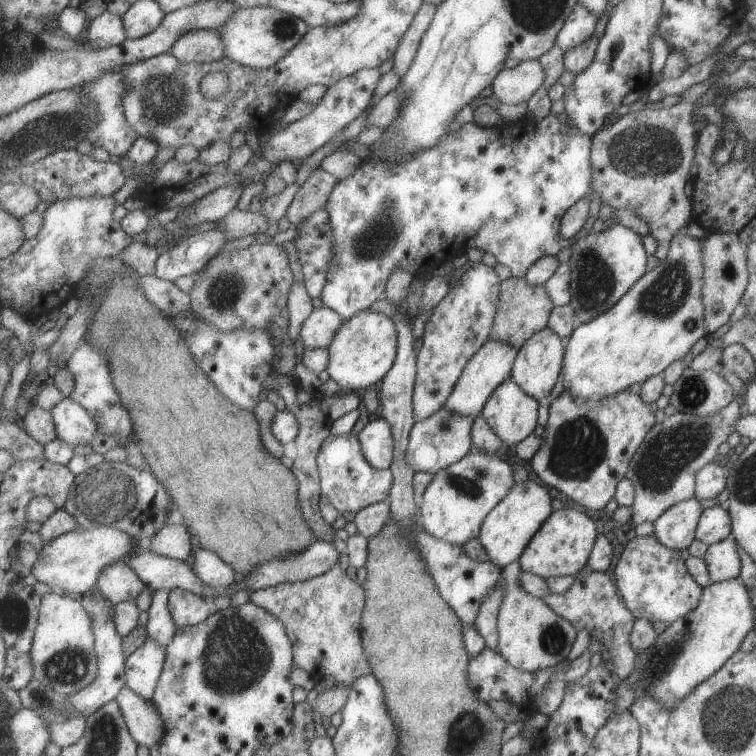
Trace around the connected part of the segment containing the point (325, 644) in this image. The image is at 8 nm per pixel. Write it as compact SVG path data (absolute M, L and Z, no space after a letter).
M335 564L335 566L333 566L333 568L331 568L331 570L329 570L326 574L314 577L313 579L307 581L299 581L295 582L295 584L279 584L279 586L275 586L275 588L270 587L253 591L250 593L250 601L258 606L261 606L261 608L265 608L267 612L271 612L273 616L277 616L279 620L286 625L286 632L290 634L290 640L294 642L294 662L296 667L301 668L301 670L305 671L315 681L320 681L326 676L331 676L335 684L345 684L345 686L351 686L355 680L361 678L361 676L370 675L371 672L370 664L366 660L366 652L362 648L361 640L361 622L363 608L365 607L366 602L365 596L366 590L363 589L363 586L355 583L355 580L349 580L349 578L345 576L345 572L343 572L343 566L341 566L341 564Z

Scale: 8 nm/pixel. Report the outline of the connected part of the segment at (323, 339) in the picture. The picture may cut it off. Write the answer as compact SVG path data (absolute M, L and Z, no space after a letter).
M326 305L313 310L313 314L303 324L300 337L304 346L315 348L330 348L335 336L343 326L343 316Z

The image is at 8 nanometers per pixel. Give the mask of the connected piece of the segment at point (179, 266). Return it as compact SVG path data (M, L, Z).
M207 227L199 229L193 236L188 236L178 241L171 250L165 251L157 260L157 277L165 279L166 281L174 281L181 276L195 275L201 273L207 264L217 255L220 254L221 248L226 242L229 242L227 232Z

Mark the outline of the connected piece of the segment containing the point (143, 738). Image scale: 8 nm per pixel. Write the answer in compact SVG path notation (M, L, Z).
M128 685L121 690L116 700L123 710L131 735L139 745L150 749L163 742L166 727L154 701L145 700Z

